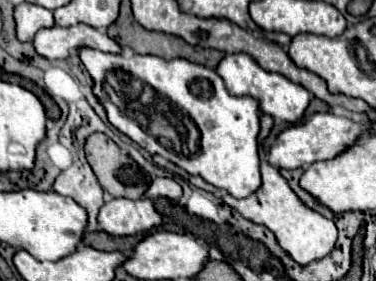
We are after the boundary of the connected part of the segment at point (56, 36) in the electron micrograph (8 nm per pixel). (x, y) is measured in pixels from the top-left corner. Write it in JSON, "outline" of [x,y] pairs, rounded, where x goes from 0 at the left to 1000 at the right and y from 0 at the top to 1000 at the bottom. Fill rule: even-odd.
{"outline":[[[141,93],[141,100],[114,100],[93,121],[88,135],[88,164],[93,178],[130,206],[178,206],[194,178],[210,171],[263,171],[274,185],[301,185],[301,192],[322,192],[322,164],[290,135],[279,114],[242,100],[242,93],[184,93],[184,100],[162,100],[162,93]]]}

